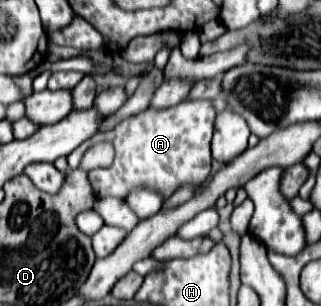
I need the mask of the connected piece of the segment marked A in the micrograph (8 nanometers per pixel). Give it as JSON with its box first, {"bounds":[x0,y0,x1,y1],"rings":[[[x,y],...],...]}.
{"bounds":[69,100,215,200],"rings":[[[185,100],[185,102],[179,102],[171,108],[165,108],[165,110],[143,110],[135,116],[129,116],[125,118],[113,132],[103,132],[103,134],[95,134],[93,138],[89,138],[89,142],[83,142],[77,150],[73,150],[69,154],[69,168],[75,170],[79,168],[79,162],[83,158],[83,154],[97,142],[107,142],[111,140],[113,142],[113,148],[115,148],[115,160],[109,168],[97,168],[97,170],[91,170],[89,172],[89,182],[91,182],[91,188],[93,188],[93,194],[97,198],[107,198],[107,196],[113,196],[113,198],[119,198],[119,200],[125,200],[129,196],[129,190],[135,190],[135,188],[149,188],[149,190],[157,190],[165,200],[183,184],[191,184],[195,186],[195,190],[199,190],[209,174],[211,174],[211,136],[213,136],[213,122],[215,122],[215,108],[211,106],[209,100]]]}

